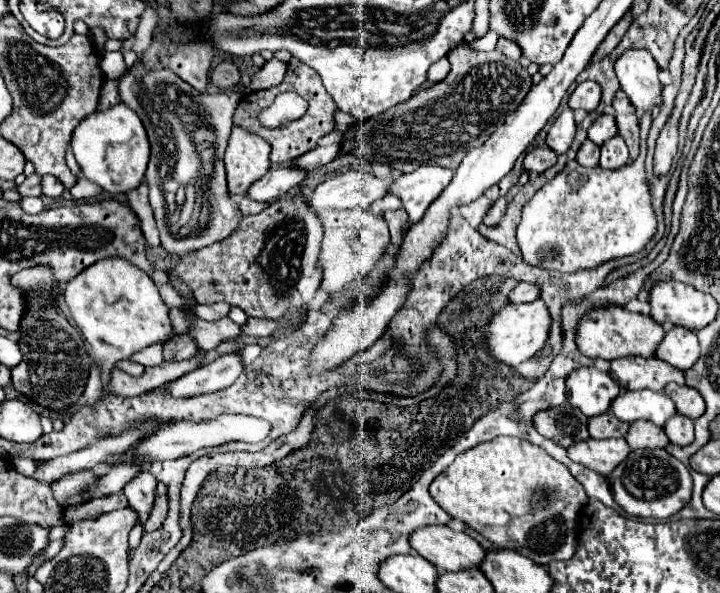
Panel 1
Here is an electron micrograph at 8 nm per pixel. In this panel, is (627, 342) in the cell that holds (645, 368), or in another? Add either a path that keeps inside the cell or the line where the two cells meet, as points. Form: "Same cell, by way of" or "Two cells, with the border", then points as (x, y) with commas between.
Two cells, with the border (611, 362), (617, 359), (632, 356), (644, 357), (645, 359), (656, 357)

